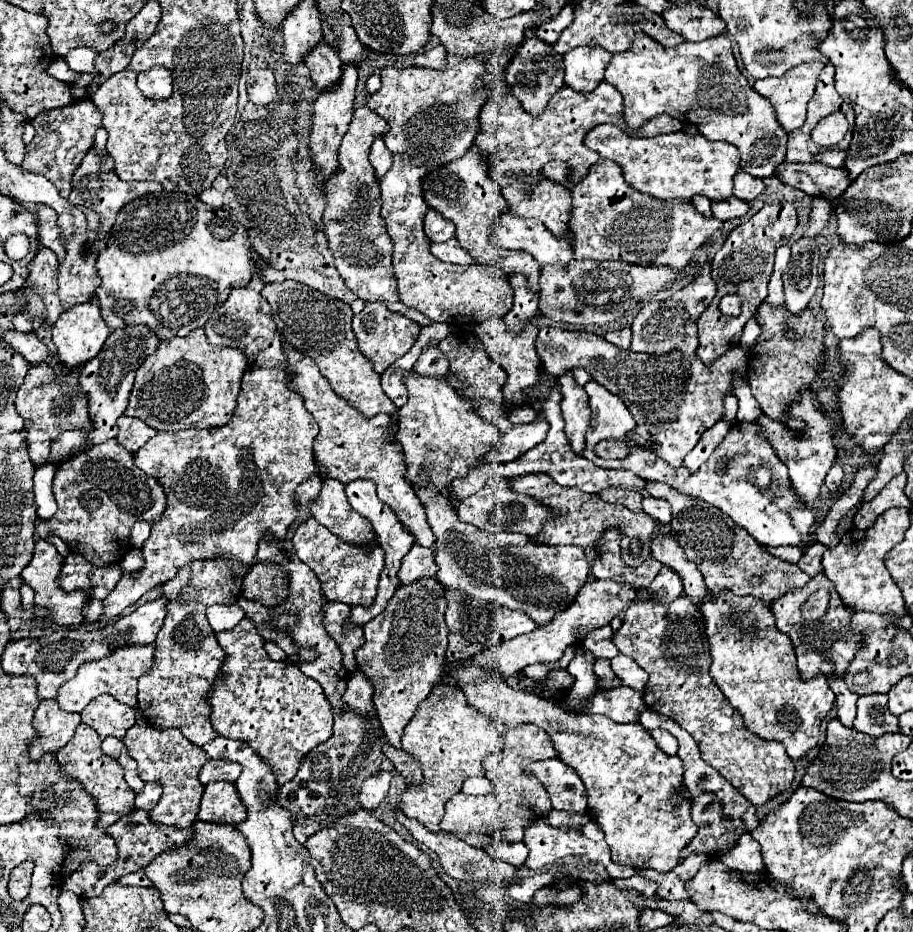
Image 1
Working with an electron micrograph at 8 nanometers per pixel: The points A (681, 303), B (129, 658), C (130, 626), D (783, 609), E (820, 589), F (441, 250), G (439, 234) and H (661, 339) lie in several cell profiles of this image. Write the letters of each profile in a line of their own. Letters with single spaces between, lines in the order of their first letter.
A H
B
C
D E
F
G

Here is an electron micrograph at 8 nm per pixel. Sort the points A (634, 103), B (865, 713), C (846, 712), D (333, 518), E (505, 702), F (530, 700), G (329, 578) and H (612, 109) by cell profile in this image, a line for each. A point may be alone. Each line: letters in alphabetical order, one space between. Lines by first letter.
A
B
C
D
E F
G
H

